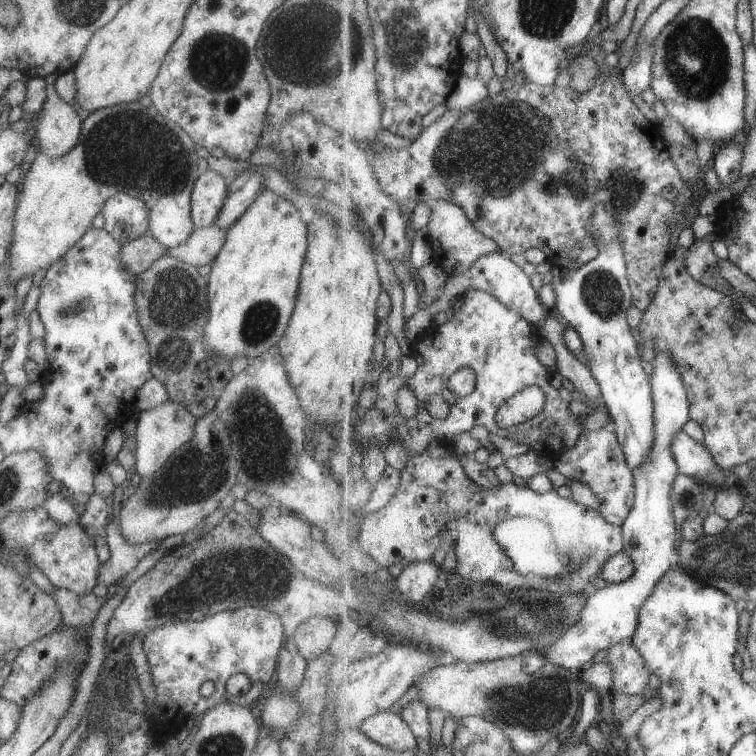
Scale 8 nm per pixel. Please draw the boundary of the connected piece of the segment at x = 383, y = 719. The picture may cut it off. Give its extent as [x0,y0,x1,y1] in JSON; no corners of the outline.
[360,712,418,751]

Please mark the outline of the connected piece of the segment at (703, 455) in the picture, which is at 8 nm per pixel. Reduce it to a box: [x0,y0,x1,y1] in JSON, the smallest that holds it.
[672,429,737,486]

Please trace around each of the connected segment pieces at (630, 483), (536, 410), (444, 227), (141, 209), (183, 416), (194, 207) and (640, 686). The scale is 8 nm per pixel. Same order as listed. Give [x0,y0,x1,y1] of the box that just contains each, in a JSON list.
[[555,427,636,526],[495,384,546,428],[426,199,501,277],[101,193,149,245],[134,400,196,477],[190,169,227,227],[606,642,652,695]]

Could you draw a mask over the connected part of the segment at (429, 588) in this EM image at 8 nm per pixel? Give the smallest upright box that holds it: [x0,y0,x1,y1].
[396,560,441,605]

